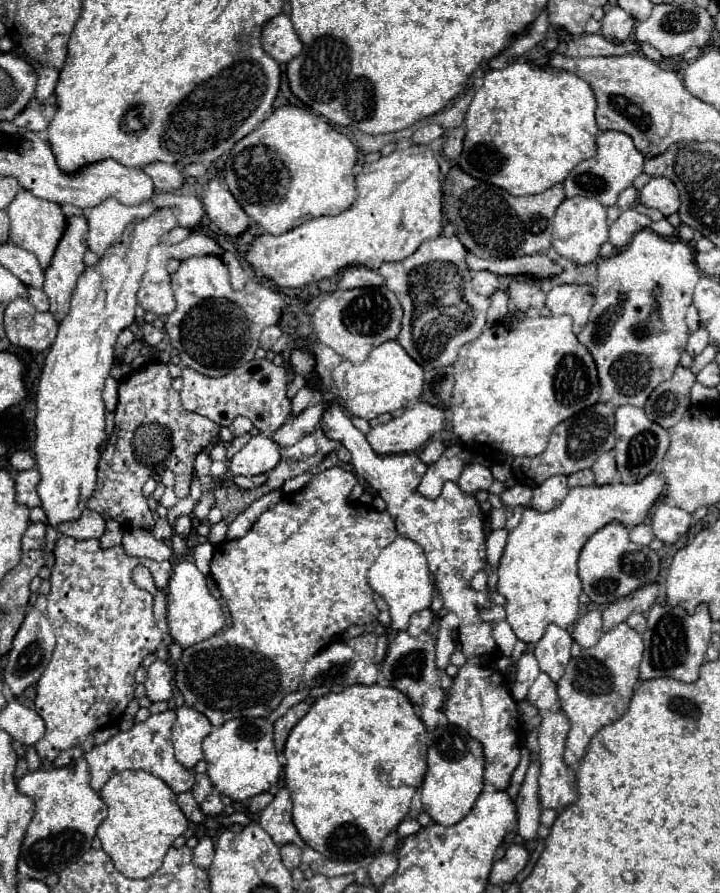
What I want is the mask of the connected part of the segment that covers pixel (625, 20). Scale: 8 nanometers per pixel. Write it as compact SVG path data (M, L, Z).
M613 5L605 11L605 17L601 21L603 37L611 41L625 41L627 37L633 35L633 29L635 29L635 19L627 15L621 7Z

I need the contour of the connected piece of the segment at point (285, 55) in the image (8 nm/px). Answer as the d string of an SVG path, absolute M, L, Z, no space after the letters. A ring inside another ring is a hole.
M279 13L263 25L261 45L279 63L287 63L303 49L287 13Z

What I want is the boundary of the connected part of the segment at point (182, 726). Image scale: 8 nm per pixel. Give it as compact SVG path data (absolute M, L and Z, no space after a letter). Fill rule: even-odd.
M179 707L177 709L177 721L173 725L173 751L175 759L187 767L193 769L197 761L203 759L201 741L211 731L211 723L205 715L191 707Z

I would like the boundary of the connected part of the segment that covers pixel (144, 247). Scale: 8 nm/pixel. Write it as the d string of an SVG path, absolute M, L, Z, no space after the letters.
M157 209L151 217L143 221L131 223L123 231L123 241L115 243L99 263L85 267L81 273L77 287L73 291L71 309L63 321L59 321L59 333L45 357L43 373L37 385L37 415L35 415L35 459L37 469L41 473L41 481L37 485L37 493L41 497L43 509L49 517L49 523L57 527L57 523L73 521L85 509L85 501L91 497L97 481L97 463L101 457L99 445L107 439L105 433L105 403L101 399L101 391L109 371L115 363L115 343L119 333L135 321L137 309L137 291L141 285L143 269L147 265L147 253L153 245L159 243L159 237L177 227L177 217L173 209Z

